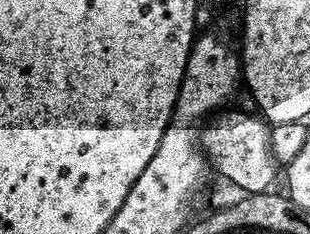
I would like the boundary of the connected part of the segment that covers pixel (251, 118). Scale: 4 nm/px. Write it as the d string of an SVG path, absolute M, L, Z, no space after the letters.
M226 108L210 117L204 123L199 134L199 145L212 169L217 170L233 186L238 186L245 194L263 194L274 189L273 181L277 178L277 166L279 160L274 156L271 148L271 136L269 135L271 126L264 118L256 113L244 114L241 110Z

